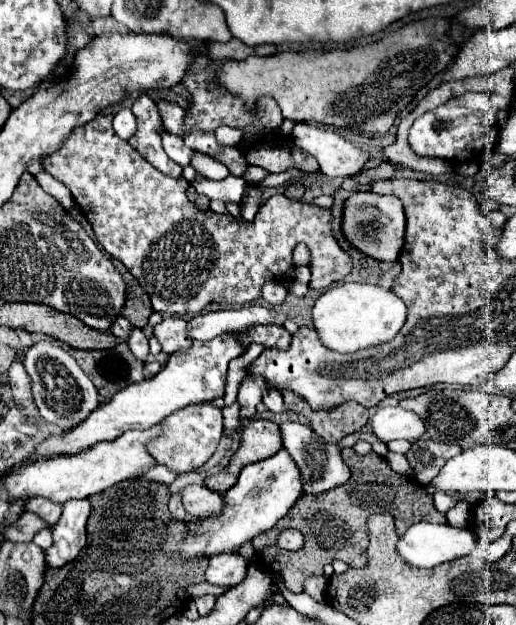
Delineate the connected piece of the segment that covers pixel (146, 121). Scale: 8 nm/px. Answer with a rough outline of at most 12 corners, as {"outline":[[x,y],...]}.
{"outline":[[133,105],[137,133],[129,139],[163,175],[179,179],[183,167],[161,145],[157,105]]}

